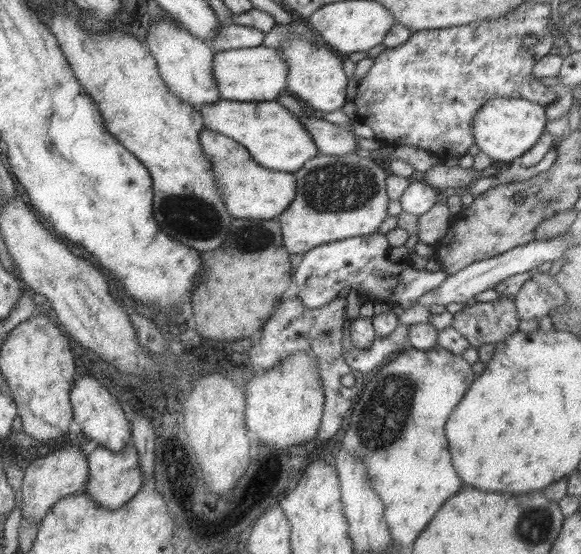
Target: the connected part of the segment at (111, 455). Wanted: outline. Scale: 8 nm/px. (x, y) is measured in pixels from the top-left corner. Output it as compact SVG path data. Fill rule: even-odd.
M132 442L128 443L120 452L98 445L94 451L87 454L89 464L89 479L85 492L100 506L110 510L124 506L145 483L144 473L139 463L137 448Z

